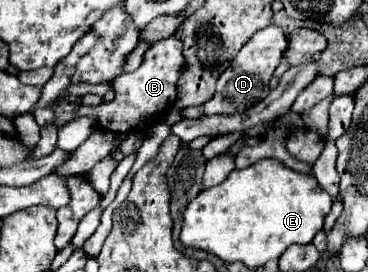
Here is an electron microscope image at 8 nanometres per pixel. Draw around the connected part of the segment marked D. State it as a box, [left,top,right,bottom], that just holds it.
[200,24,286,114]

